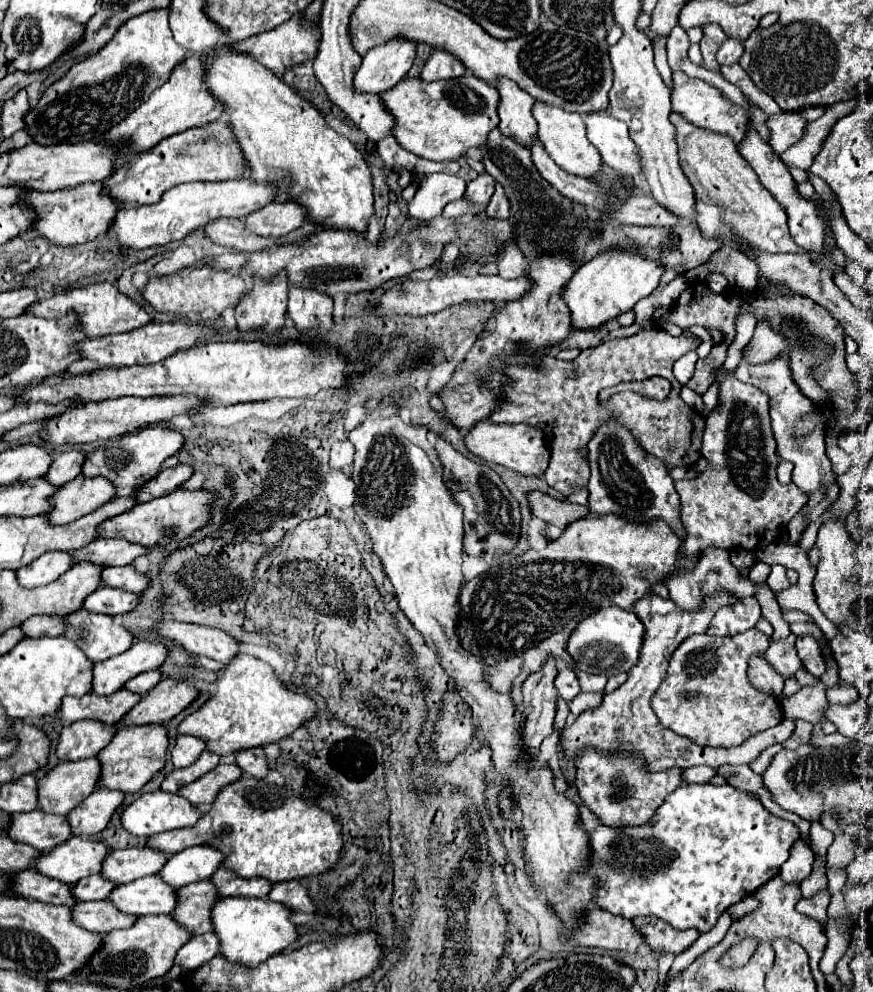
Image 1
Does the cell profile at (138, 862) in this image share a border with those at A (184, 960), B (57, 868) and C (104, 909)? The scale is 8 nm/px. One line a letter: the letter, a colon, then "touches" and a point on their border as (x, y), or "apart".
A: apart
B: touches (103, 858)
C: apart

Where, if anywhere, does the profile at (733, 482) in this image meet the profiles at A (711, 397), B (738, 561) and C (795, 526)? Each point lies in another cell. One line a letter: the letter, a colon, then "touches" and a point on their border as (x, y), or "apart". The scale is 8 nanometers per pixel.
A: touches (718, 397)
B: touches (742, 548)
C: touches (789, 521)

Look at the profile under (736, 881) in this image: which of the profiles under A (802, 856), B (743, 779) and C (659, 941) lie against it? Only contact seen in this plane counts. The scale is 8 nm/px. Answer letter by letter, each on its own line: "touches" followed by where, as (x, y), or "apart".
A: touches (788, 855)
B: touches (779, 815)
C: touches (667, 923)

